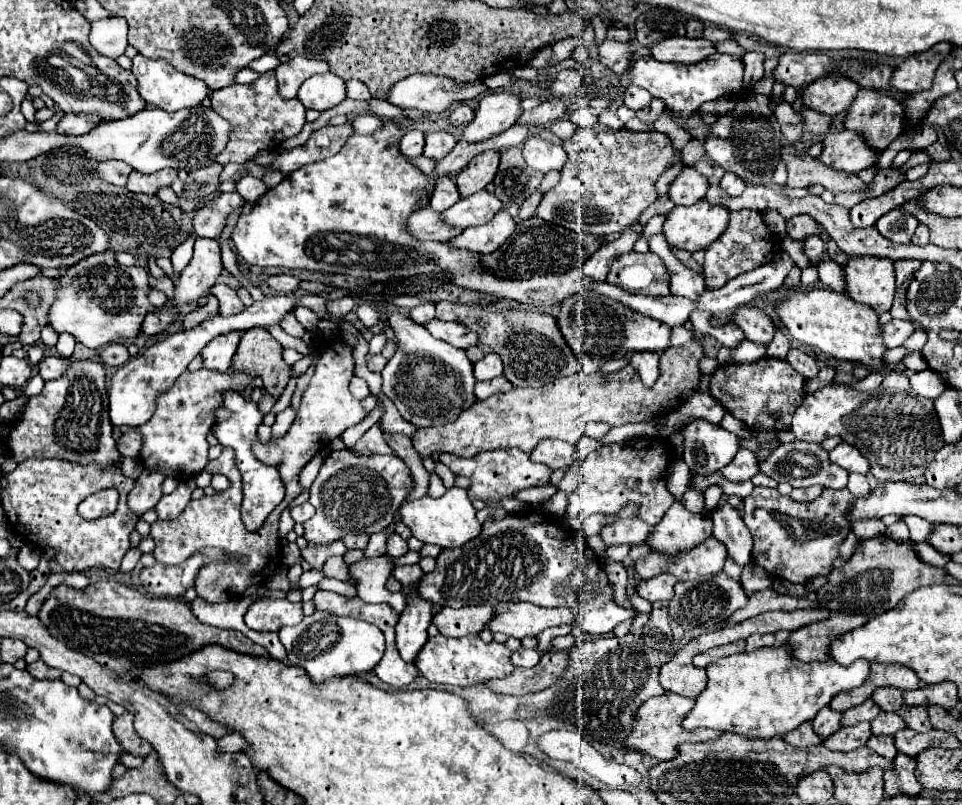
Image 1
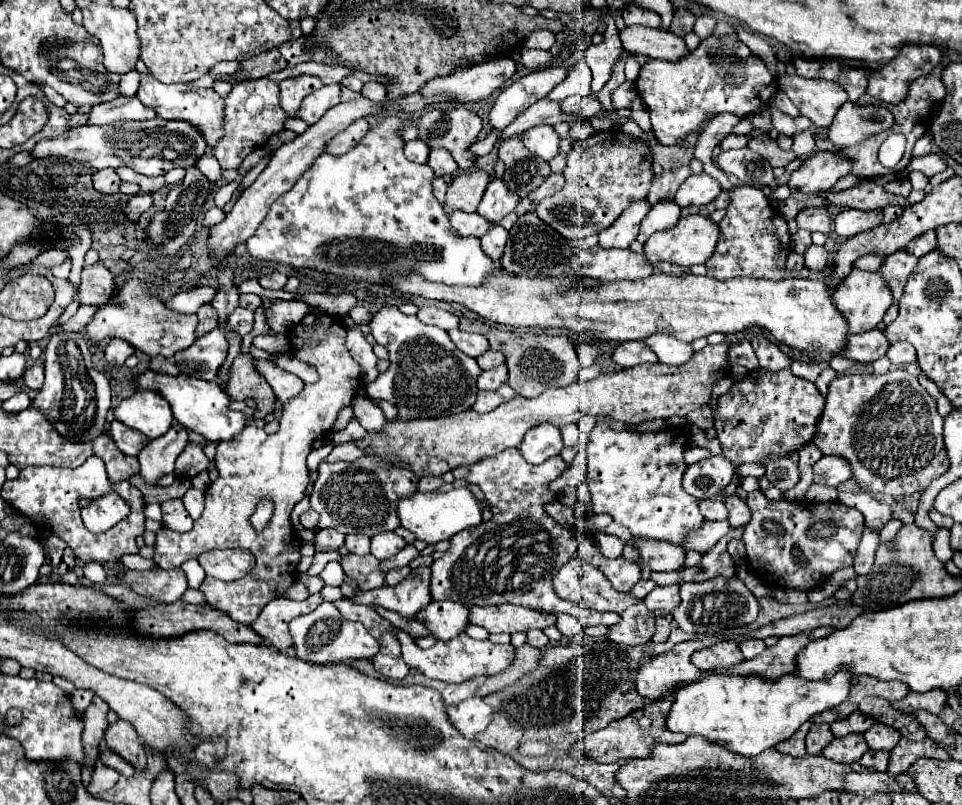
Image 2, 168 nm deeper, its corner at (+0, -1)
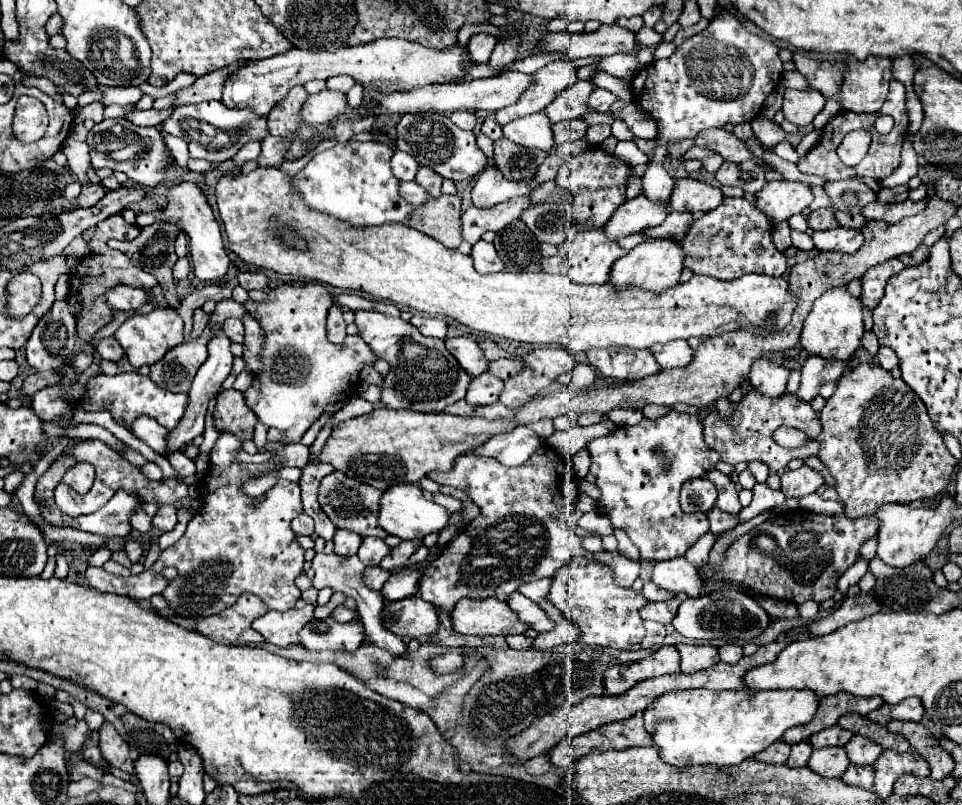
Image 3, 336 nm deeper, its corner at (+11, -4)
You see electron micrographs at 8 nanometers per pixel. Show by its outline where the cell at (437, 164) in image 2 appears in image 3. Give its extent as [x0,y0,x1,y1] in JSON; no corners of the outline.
[416,167,442,197]

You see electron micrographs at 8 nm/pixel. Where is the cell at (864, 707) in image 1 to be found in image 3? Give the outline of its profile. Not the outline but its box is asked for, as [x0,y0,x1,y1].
[808,725,850,749]

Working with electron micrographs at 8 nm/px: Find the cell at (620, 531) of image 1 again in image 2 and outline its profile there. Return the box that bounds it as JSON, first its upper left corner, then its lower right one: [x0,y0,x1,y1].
[629,536,685,570]

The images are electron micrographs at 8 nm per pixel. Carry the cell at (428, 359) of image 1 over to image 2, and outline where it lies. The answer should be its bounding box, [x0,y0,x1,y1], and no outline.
[365,306,481,420]

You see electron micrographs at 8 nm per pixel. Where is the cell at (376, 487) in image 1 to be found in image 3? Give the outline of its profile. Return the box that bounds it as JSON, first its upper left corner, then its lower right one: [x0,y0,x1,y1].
[318,471,386,539]

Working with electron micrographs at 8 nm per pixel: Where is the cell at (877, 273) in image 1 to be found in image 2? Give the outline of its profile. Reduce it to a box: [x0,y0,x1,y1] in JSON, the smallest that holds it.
[833,268,893,334]

